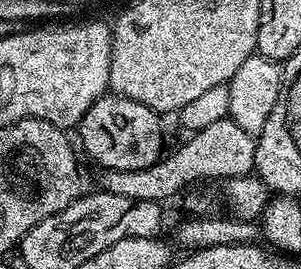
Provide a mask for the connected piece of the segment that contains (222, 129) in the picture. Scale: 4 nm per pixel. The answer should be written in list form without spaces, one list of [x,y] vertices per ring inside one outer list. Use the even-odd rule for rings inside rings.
[[[231,118],[218,120],[202,130],[193,132],[174,153],[169,152],[150,168],[138,171],[108,171],[103,174],[103,188],[114,195],[126,195],[126,199],[146,199],[147,201],[167,202],[166,199],[178,194],[184,187],[200,179],[221,179],[249,176],[255,170],[256,140],[253,134],[243,131]]]

